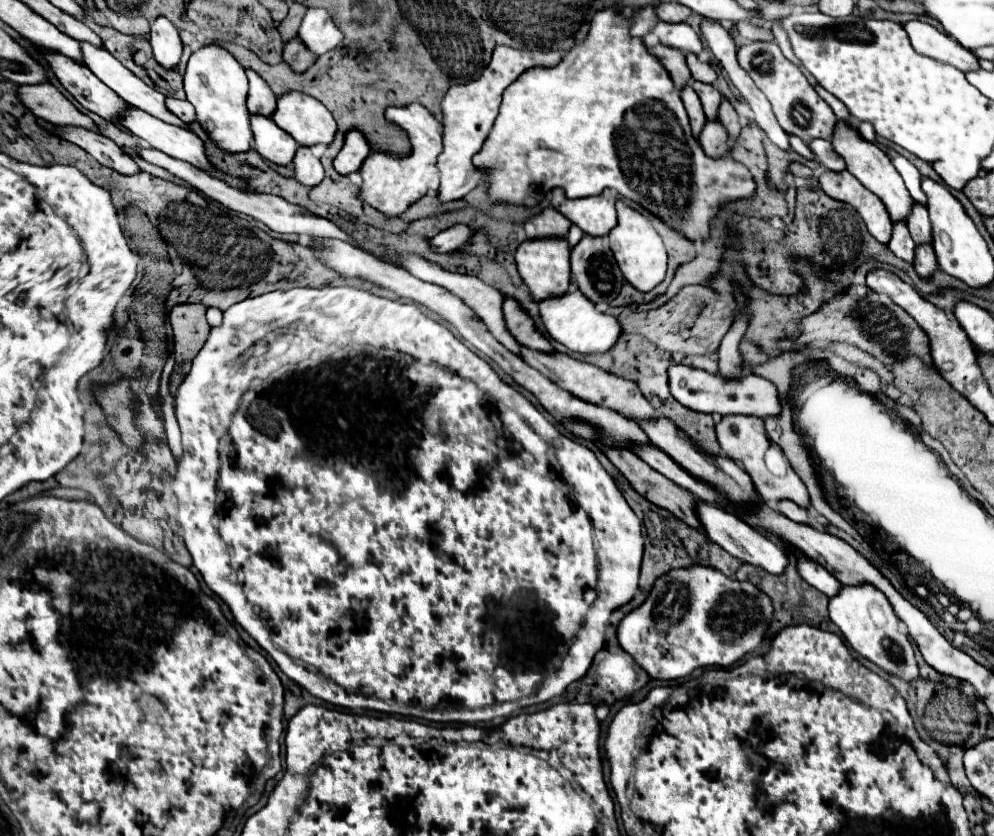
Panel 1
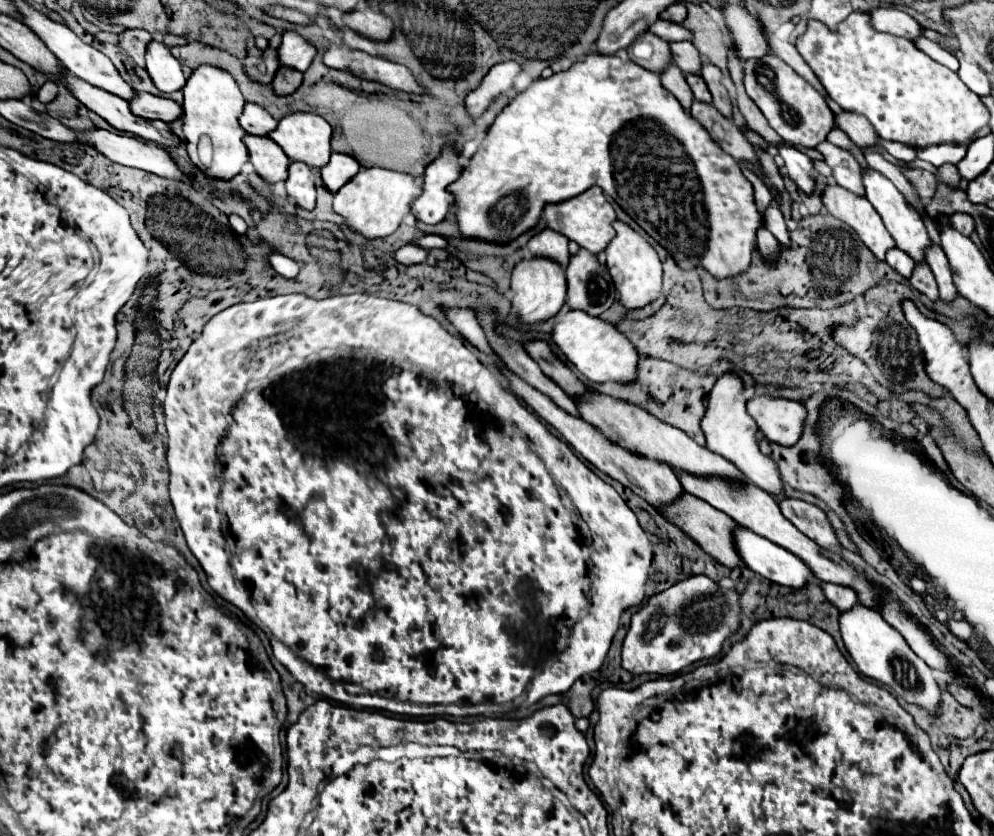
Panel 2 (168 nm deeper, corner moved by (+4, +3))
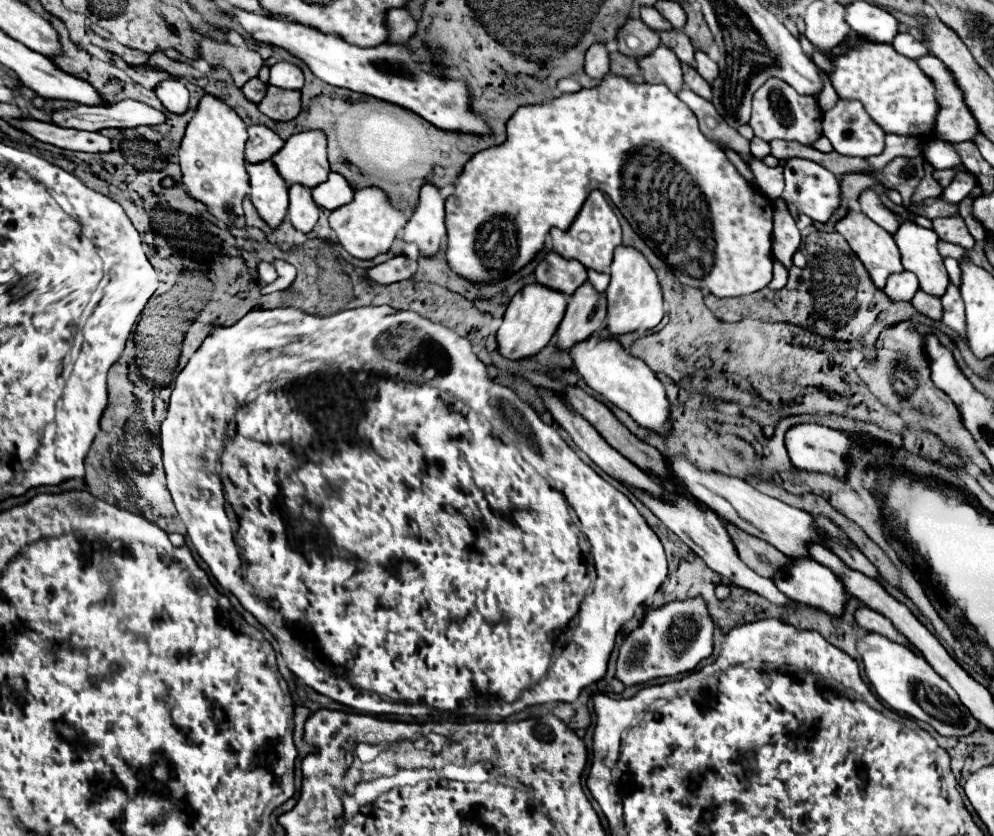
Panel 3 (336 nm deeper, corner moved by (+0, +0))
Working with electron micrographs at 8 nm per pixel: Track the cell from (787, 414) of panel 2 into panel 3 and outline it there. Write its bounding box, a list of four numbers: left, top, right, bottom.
[784,423,850,479]

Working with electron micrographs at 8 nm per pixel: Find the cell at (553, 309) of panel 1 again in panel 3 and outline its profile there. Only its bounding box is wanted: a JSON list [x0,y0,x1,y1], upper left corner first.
[570,339,670,435]

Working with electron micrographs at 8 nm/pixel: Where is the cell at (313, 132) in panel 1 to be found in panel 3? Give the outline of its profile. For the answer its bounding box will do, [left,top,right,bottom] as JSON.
[272,131,328,187]

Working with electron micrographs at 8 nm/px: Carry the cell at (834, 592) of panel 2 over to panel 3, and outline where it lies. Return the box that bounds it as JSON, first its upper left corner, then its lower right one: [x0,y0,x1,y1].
[854,605,910,645]

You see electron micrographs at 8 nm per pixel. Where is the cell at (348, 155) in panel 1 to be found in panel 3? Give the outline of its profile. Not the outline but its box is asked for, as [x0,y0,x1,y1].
[312,173,354,211]

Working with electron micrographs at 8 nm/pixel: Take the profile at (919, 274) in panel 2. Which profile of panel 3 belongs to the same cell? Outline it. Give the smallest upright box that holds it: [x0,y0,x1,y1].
[912,291,942,319]

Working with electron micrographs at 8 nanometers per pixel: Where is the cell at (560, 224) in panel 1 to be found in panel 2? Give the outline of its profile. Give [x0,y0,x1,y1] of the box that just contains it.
[528,228,570,268]

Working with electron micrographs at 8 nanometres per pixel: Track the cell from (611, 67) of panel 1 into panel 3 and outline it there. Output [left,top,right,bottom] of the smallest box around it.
[446,73,774,297]

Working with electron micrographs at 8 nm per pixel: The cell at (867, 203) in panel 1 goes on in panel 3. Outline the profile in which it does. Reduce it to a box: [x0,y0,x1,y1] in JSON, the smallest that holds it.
[836,209,902,287]

